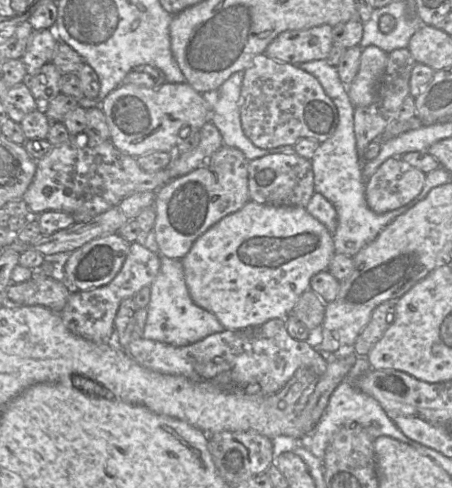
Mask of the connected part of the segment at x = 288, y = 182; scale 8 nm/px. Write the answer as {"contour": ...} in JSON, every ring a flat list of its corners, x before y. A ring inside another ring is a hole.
{"contour":[[271,154,249,161,248,179,249,199,258,204,305,208,315,193,311,161,297,154]]}

